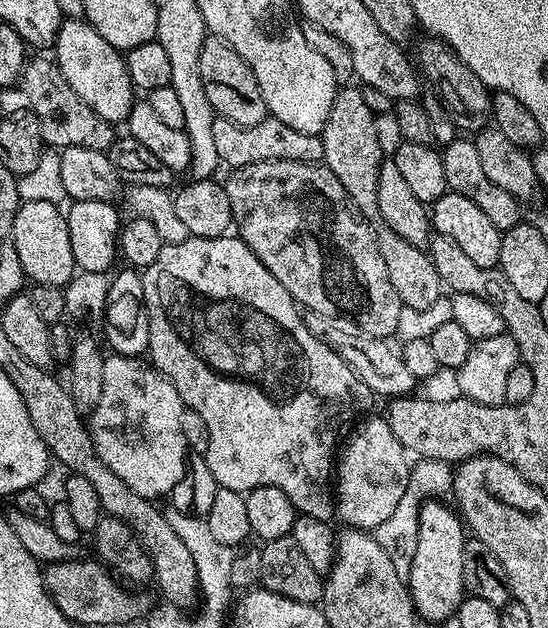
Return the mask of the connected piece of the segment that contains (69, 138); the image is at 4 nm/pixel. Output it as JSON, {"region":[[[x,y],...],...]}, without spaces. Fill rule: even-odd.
{"region":[[[29,59],[18,81],[18,88],[24,91],[29,106],[36,111],[33,113],[35,119],[40,122],[41,141],[49,149],[59,150],[70,146],[86,146],[90,150],[103,152],[111,146],[114,139],[113,125],[99,120],[94,110],[90,110],[90,106],[86,106],[76,97],[74,90],[70,90],[66,78],[62,78],[62,74],[56,69],[51,59]]]}

